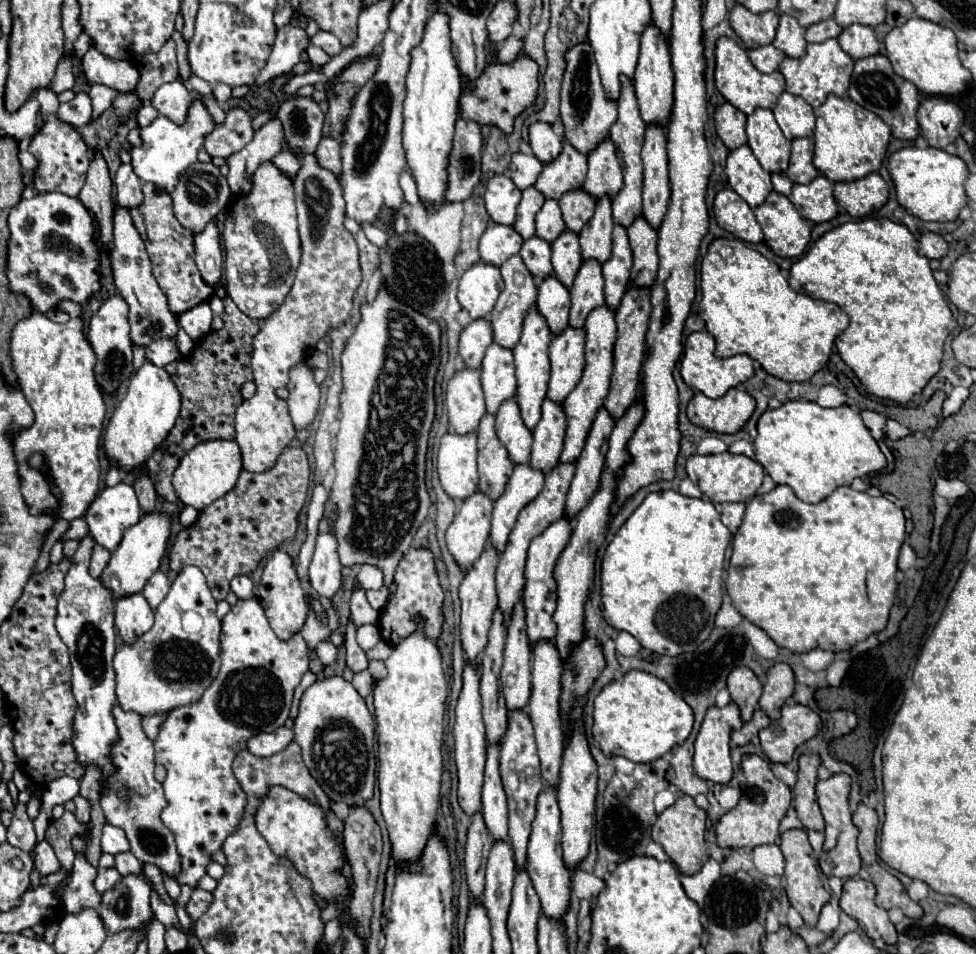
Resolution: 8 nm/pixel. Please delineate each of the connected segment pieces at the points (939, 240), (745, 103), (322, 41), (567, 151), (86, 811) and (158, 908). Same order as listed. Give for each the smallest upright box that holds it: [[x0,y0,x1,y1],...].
[[920,232,948,258],[716,36,784,114],[312,30,342,56],[534,140,586,198],[74,796,90,822],[150,890,178,928]]

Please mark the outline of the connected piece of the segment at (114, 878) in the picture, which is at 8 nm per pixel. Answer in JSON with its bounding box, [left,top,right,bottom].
[96,868,122,894]

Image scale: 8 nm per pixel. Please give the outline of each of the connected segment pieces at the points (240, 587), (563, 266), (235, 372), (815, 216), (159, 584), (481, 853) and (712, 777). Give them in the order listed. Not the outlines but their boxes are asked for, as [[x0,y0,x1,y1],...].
[[232,574,254,598],[552,230,582,288],[146,296,260,502],[790,176,838,224],[142,570,170,608],[464,812,494,900],[693,702,742,784]]

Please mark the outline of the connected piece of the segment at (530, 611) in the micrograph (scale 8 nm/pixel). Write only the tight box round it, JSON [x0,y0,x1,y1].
[524,516,572,642]

